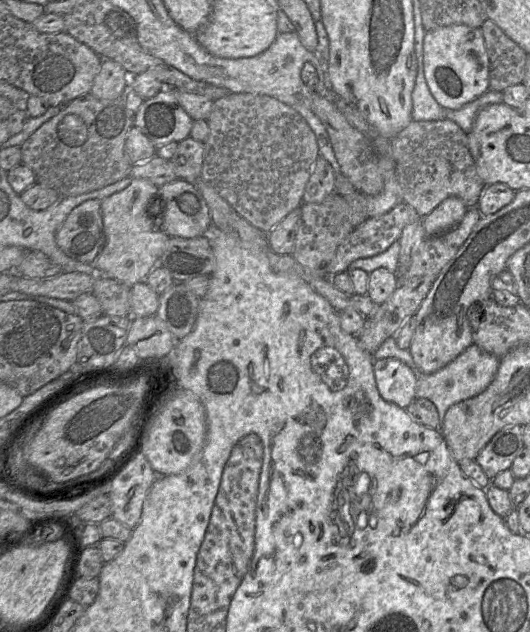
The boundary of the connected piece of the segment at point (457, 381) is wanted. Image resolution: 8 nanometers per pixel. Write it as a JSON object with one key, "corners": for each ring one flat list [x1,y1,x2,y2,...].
{"corners":[[472,344,446,366,432,374,418,374,416,397,429,399,437,408,440,430,445,414,452,405,472,398,490,385,499,366,499,359]]}

